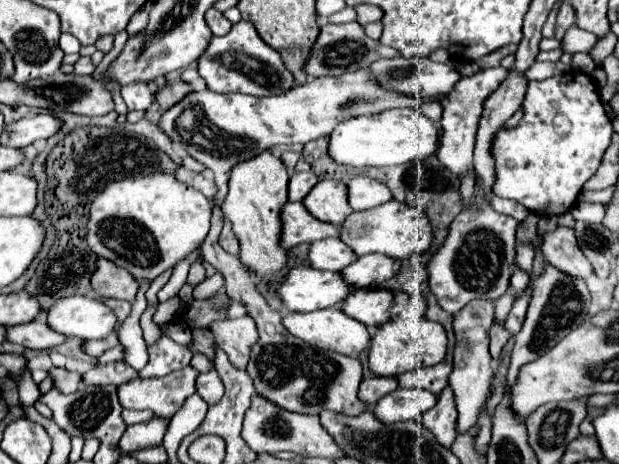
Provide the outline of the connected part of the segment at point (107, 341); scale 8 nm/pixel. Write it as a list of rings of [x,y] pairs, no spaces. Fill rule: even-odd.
[[[115,332],[115,334],[111,334],[111,336],[103,338],[103,340],[87,340],[83,346],[85,346],[85,352],[87,352],[87,354],[91,354],[91,356],[101,356],[105,350],[117,346],[117,342],[119,342],[119,338],[117,338],[117,332]]]

